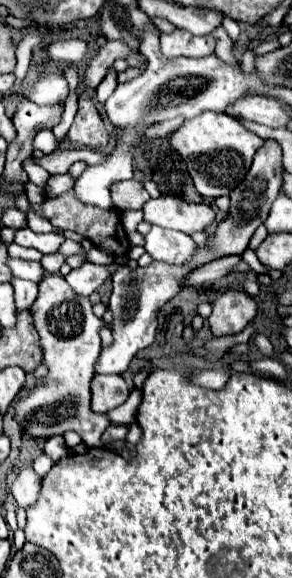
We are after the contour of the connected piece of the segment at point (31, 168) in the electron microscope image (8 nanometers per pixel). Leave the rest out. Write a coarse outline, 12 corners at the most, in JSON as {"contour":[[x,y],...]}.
{"contour":[[31,158],[23,162],[29,182],[45,188],[49,174]]}

